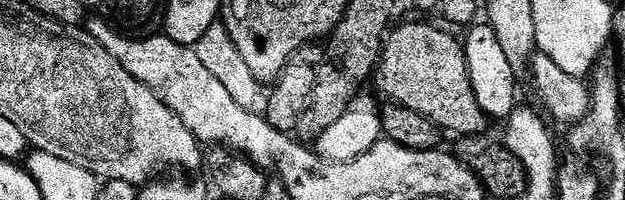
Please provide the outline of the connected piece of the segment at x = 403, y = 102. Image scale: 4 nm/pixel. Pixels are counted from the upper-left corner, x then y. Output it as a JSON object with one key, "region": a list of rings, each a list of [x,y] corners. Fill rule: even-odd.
{"region":[[[409,22],[406,26],[399,26],[388,35],[381,51],[381,61],[375,71],[375,83],[377,82],[378,88],[389,97],[389,100],[431,120],[442,131],[450,130],[454,136],[484,135],[491,122],[476,99],[462,39],[440,30],[437,26],[428,26],[425,22]]]}

